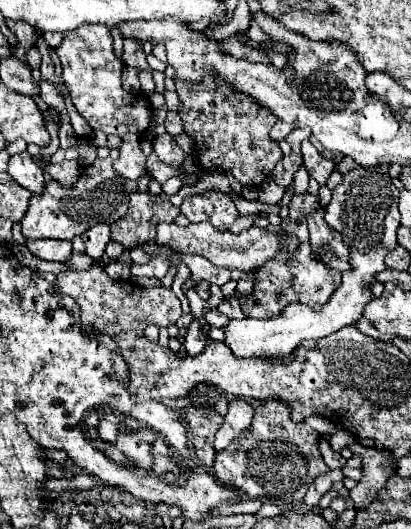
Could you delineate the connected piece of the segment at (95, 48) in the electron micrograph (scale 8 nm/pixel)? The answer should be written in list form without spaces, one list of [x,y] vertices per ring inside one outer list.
[[[83,24],[81,28],[73,30],[73,32],[65,32],[63,34],[63,40],[61,44],[57,46],[57,56],[63,64],[63,82],[71,94],[71,100],[73,100],[73,106],[77,108],[77,112],[93,126],[101,126],[101,130],[105,134],[117,134],[123,144],[121,144],[121,156],[119,160],[113,162],[113,168],[125,176],[125,178],[131,178],[131,180],[139,180],[141,176],[147,174],[147,168],[145,168],[145,154],[143,150],[139,148],[139,132],[145,132],[149,122],[151,122],[151,107],[149,99],[136,93],[126,92],[121,88],[121,72],[123,72],[123,64],[115,58],[113,54],[113,36],[111,36],[111,30],[103,24]]]

